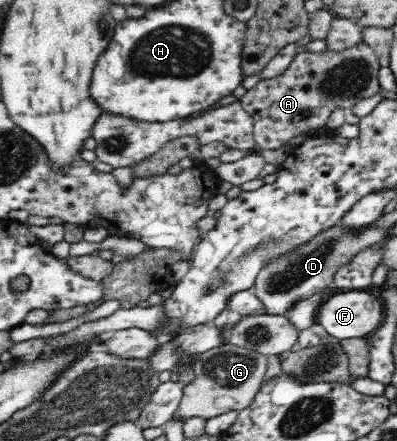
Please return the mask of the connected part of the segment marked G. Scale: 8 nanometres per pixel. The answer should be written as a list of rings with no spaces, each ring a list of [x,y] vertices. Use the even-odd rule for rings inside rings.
[[[228,342],[220,349],[211,349],[197,355],[189,366],[194,378],[183,387],[183,396],[175,418],[199,416],[209,420],[232,410],[239,412],[253,402],[253,397],[257,396],[262,387],[261,382],[266,381],[264,374],[268,369],[268,357]]]

